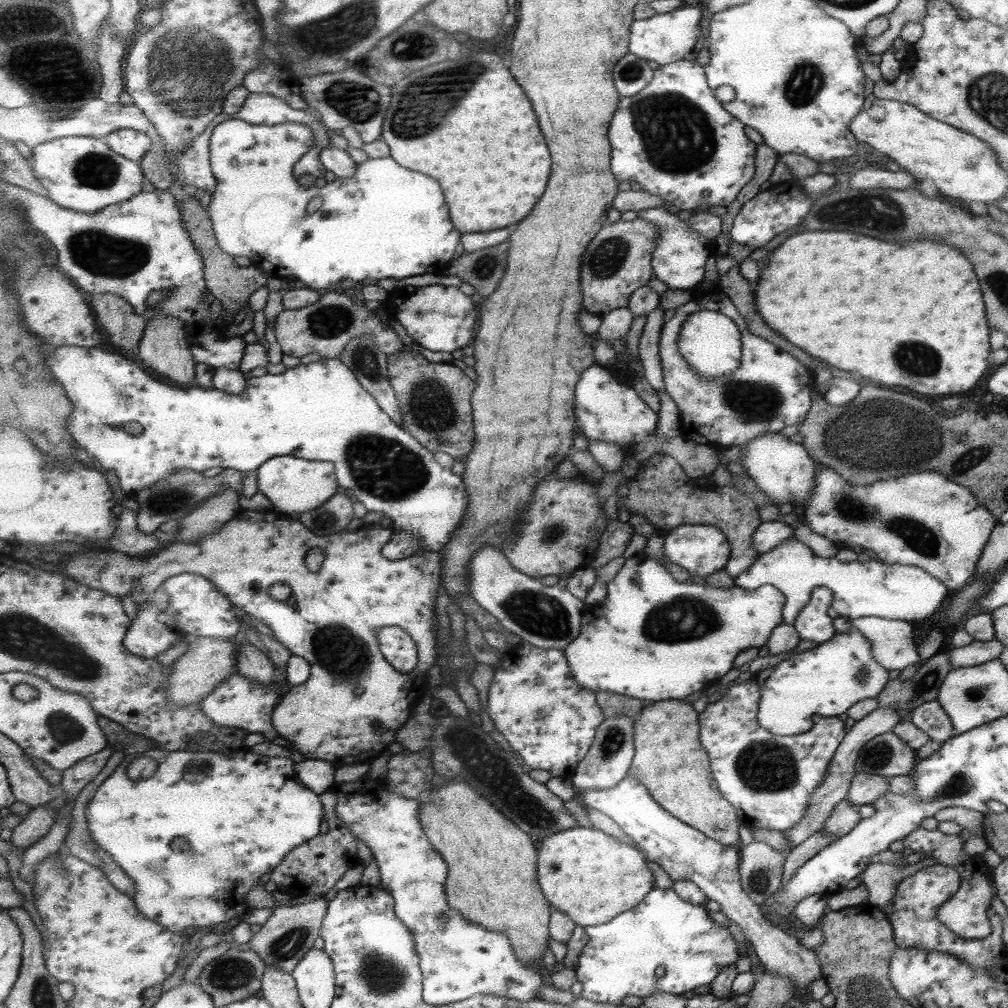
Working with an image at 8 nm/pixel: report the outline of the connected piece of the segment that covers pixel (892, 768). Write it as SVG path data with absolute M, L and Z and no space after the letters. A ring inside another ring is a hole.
M894 731L879 734L860 749L856 771L883 777L910 775L918 758L916 751Z

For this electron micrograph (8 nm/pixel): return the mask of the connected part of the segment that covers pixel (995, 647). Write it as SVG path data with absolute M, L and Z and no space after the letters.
M995 638L989 641L973 640L970 644L954 648L948 652L948 661L952 669L963 666L974 666L978 663L998 659L1004 645Z

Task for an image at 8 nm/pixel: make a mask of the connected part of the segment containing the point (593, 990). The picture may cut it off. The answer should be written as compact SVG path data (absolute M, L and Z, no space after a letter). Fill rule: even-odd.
M656 887L636 909L620 914L613 921L598 926L585 927L590 941L584 946L576 968L578 980L583 984L582 995L594 1002L606 1002L622 1006L626 996L652 996L656 992L686 994L696 991L698 986L716 980L720 969L728 963L736 964L741 957L738 946L728 927L710 920L704 912L704 904L694 904L684 900L675 888ZM664 966L666 974L658 976L658 968Z

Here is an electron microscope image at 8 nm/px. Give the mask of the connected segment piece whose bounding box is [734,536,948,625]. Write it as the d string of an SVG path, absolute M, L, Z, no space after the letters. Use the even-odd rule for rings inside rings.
M793 536L782 541L767 553L760 554L756 561L734 577L739 587L754 590L762 585L776 586L784 594L782 610L784 623L793 624L800 610L812 600L812 590L824 586L831 594L831 604L827 610L832 618L858 617L887 618L890 620L926 621L942 605L948 594L948 588L918 566L888 564L880 560L870 562L842 562L836 557L822 558L816 556L806 544Z

